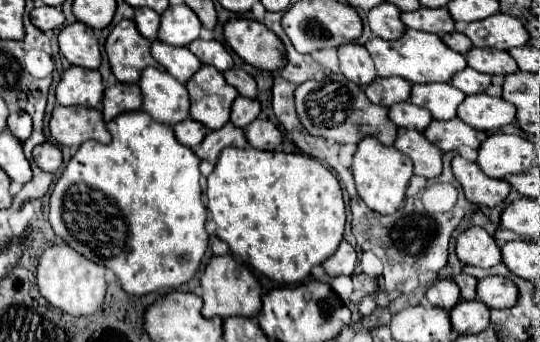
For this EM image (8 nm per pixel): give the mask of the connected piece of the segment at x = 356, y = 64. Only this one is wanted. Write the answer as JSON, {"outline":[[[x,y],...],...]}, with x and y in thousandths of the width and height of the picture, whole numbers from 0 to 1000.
{"outline":[[[639,126],[628,143],[628,184],[631,213],[661,243],[669,260],[676,260],[698,219],[691,196],[691,173],[683,167],[683,149],[665,126]]]}

